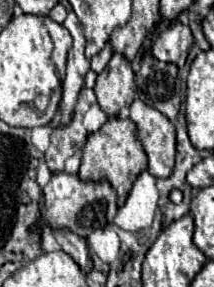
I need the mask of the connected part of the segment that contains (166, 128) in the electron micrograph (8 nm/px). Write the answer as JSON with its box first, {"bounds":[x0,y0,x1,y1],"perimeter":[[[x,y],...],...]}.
{"bounds":[131,99,175,177],"perimeter":[[[135,99],[131,105],[131,121],[139,127],[143,149],[149,157],[149,171],[155,177],[169,177],[175,161],[175,127],[157,109]]]}

